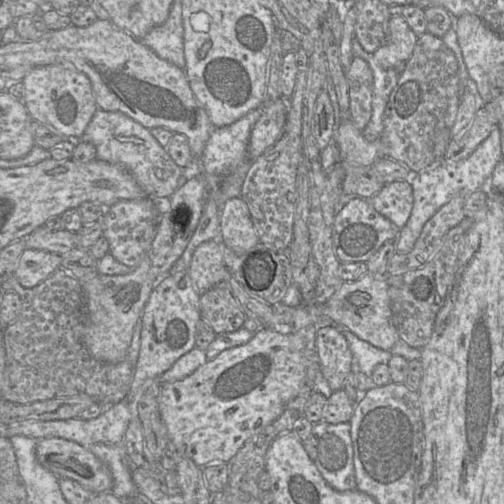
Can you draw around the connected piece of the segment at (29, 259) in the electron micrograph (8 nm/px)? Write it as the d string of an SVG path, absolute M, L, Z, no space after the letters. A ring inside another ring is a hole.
M25 249L20 256L14 277L24 288L32 288L60 268L62 256L56 253Z

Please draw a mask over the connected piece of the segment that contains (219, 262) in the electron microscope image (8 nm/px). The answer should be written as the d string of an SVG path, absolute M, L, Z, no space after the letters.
M220 240L201 243L193 252L188 275L201 296L229 276L224 265Z

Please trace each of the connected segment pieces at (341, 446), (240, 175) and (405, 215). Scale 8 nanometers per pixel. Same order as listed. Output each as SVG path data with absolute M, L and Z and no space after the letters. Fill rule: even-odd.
M321 420L314 423L309 438L302 441L302 444L309 458L330 487L340 492L356 489L349 422L329 424Z
M259 106L228 126L213 128L203 153L198 159L208 182L209 195L216 202L219 211L227 200L240 197L243 182L252 163L247 158L250 133L264 108Z
M396 180L369 199L373 208L398 229L408 221L413 208L413 190L409 180Z

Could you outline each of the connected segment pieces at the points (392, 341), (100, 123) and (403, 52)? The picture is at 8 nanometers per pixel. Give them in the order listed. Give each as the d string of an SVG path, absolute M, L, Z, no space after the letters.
M366 273L356 281L342 282L323 303L313 301L291 307L280 302L272 306L277 323L283 330L293 331L310 325L337 323L382 350L390 350L400 339L393 322L386 276Z
M97 109L80 140L95 146L97 159L128 171L147 196L156 201L167 201L185 180L185 170L172 160L151 131L122 112Z
M393 15L389 19L387 42L373 53L375 59L385 69L394 68L403 61L407 62L417 38L403 15Z

